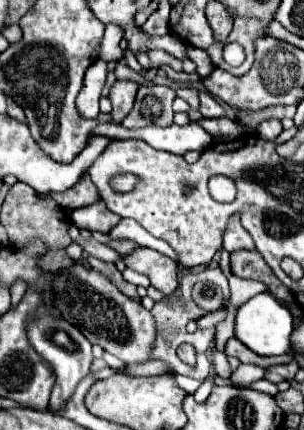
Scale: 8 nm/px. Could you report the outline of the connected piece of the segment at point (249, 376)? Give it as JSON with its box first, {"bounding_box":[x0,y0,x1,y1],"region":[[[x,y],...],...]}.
{"bounding_box":[232,365,266,385],"region":[[[240,365],[234,373],[232,373],[232,381],[236,385],[248,385],[248,383],[254,383],[258,379],[262,379],[266,373],[266,369],[260,369],[260,367],[254,367],[254,365]]]}

